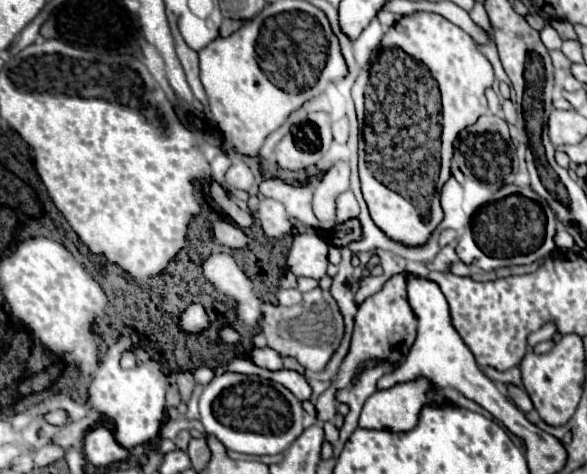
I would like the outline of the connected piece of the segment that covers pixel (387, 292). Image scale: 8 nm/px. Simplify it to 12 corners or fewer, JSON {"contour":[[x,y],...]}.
{"contour":[[405,273],[367,297],[349,353],[317,399],[317,421],[335,421],[335,393],[359,363],[399,365],[417,335]]}

